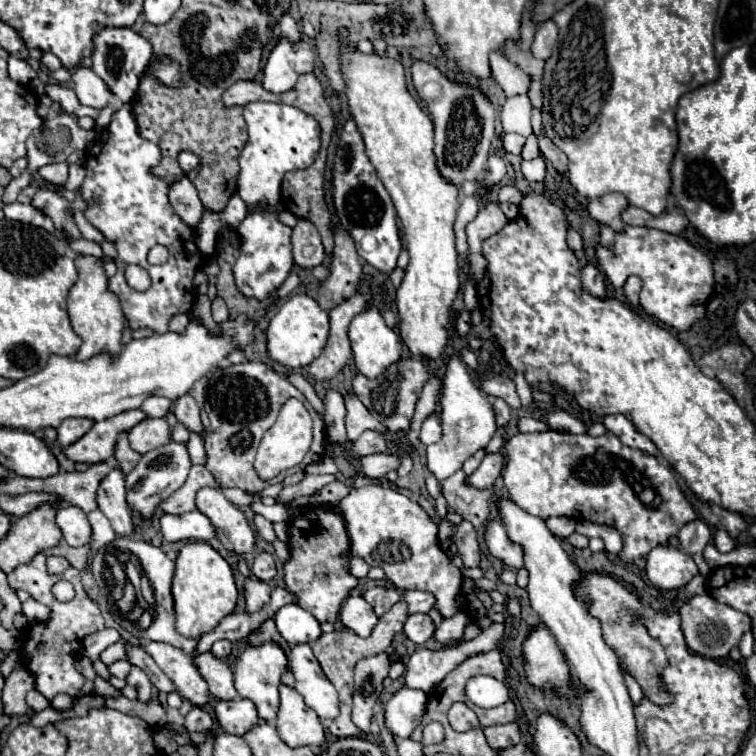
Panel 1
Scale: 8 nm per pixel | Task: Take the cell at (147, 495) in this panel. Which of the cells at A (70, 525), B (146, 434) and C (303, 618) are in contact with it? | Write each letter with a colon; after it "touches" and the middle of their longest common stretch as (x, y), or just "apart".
A: apart
B: touches (156, 447)
C: apart

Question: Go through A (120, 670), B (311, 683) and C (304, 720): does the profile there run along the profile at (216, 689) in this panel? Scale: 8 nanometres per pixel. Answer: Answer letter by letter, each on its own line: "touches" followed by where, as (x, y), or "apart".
A: apart
B: apart
C: apart

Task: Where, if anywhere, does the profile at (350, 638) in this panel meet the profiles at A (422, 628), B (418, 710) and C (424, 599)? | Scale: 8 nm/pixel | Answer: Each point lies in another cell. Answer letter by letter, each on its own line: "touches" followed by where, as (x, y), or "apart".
A: touches (404, 622)
B: apart
C: touches (405, 606)

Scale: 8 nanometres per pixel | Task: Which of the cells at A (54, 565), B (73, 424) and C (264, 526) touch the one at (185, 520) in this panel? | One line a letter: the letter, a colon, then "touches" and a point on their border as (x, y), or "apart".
A: apart
B: apart
C: apart

